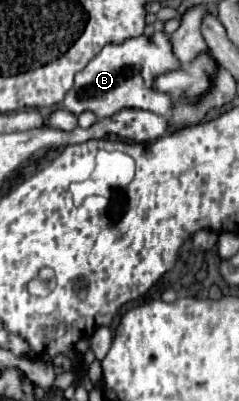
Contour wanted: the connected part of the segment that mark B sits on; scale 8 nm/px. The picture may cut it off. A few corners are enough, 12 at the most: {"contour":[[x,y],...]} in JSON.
{"contour":[[164,32],[106,44],[62,110],[110,118],[124,108],[166,116],[152,90],[178,68]]}

